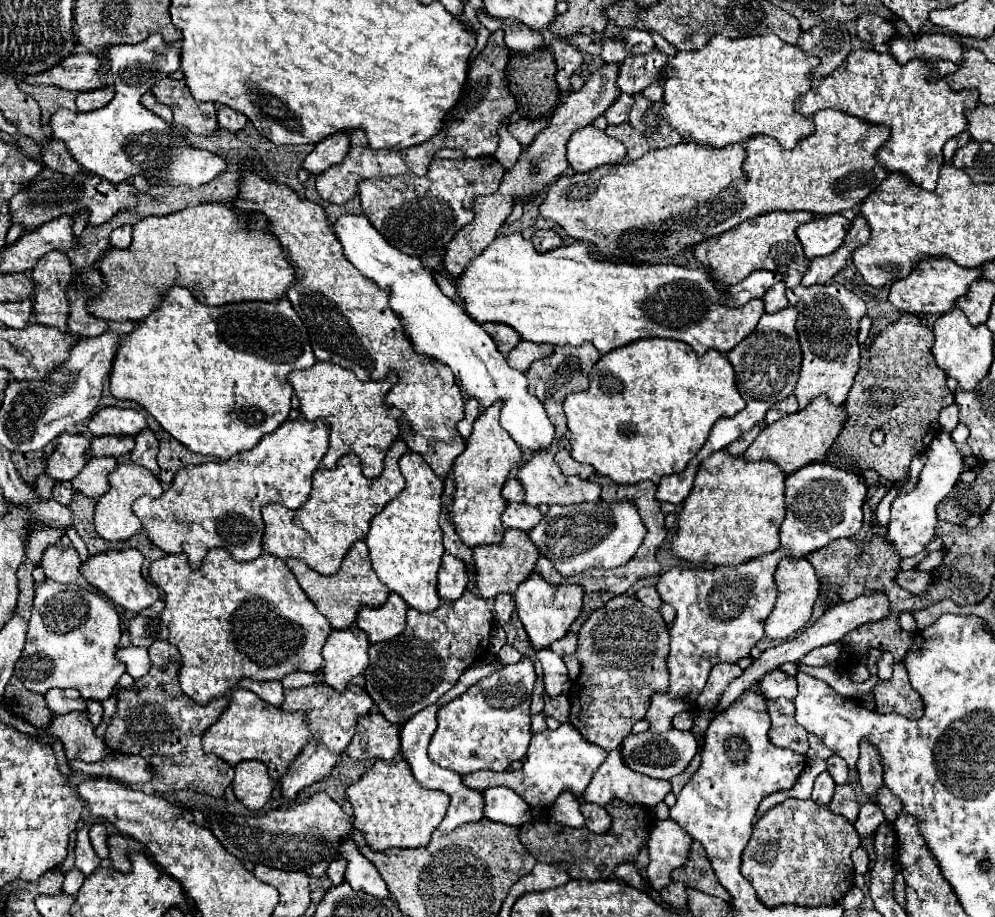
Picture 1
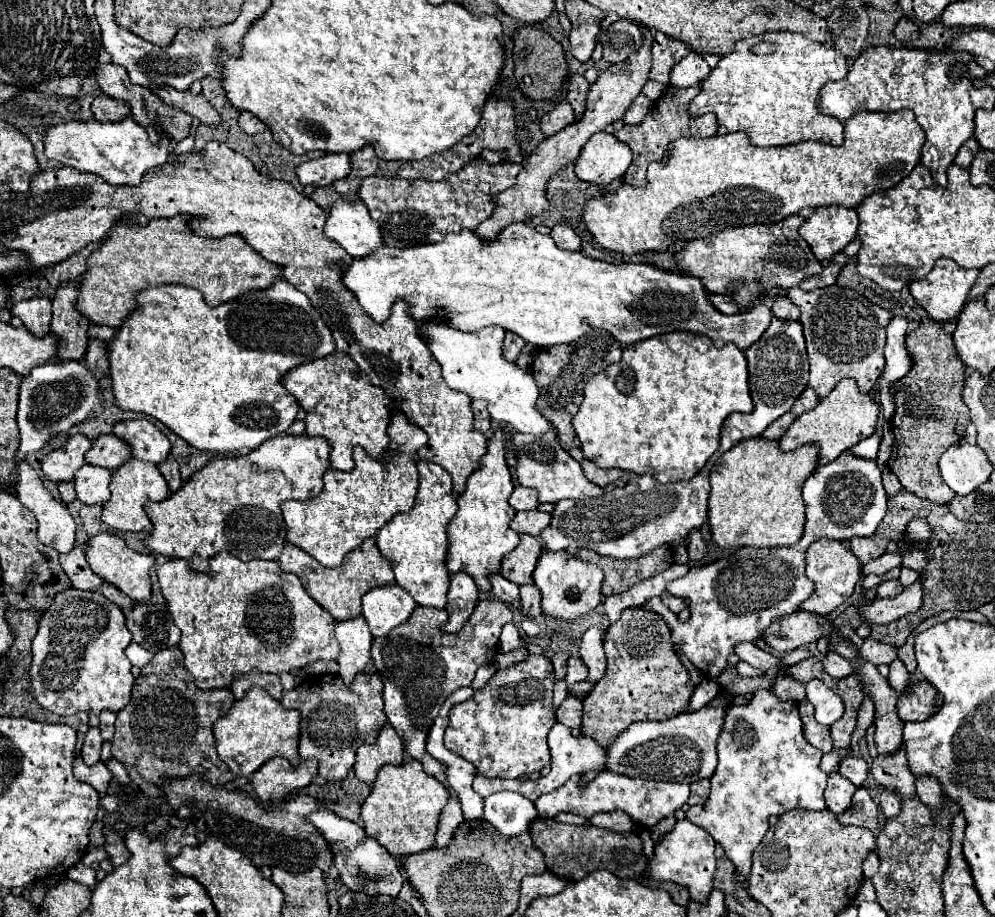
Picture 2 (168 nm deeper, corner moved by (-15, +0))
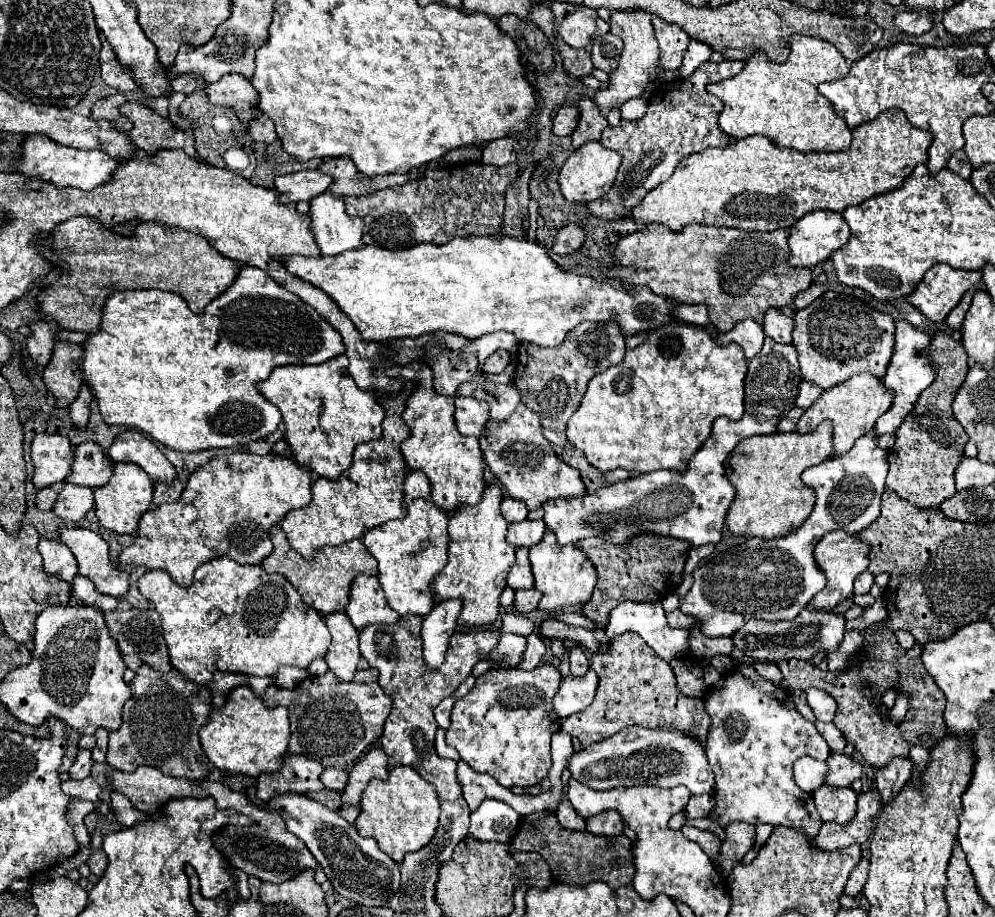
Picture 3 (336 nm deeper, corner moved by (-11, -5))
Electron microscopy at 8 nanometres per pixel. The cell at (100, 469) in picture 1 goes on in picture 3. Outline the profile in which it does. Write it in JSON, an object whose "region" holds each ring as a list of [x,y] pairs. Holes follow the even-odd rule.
{"region":[[[63,483],[53,511],[63,521],[77,523],[91,507],[93,507],[93,489],[73,485],[73,483]]]}

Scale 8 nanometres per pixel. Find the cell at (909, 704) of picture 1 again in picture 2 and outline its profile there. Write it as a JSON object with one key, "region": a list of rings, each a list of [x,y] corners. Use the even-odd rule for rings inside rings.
{"region":[[[919,682],[909,696],[899,696],[897,710],[903,722],[927,720],[933,712],[937,690],[929,682]]]}

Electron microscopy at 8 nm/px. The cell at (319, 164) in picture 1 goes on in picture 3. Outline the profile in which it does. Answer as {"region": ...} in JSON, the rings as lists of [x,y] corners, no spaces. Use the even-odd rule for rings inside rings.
{"region":[[[319,169],[297,171],[297,173],[275,177],[275,191],[279,191],[279,197],[281,197],[279,201],[283,203],[311,201],[313,197],[325,193],[331,181],[333,179],[321,173]]]}

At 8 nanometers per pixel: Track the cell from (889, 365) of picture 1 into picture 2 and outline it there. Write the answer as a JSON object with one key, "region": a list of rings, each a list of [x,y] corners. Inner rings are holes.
{"region":[[[933,318],[921,320],[919,328],[909,332],[907,348],[913,358],[913,368],[907,378],[901,380],[903,384],[895,394],[897,410],[893,416],[893,434],[897,458],[891,458],[887,466],[907,492],[935,504],[947,504],[955,492],[941,478],[939,458],[951,444],[963,440],[969,424],[969,408],[961,398],[965,364],[955,352],[953,336]]]}

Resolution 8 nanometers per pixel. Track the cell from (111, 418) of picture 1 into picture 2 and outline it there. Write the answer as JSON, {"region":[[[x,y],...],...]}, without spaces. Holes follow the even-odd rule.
{"region":[[[149,420],[117,422],[113,434],[129,444],[131,456],[137,460],[161,464],[169,456],[171,444],[167,436]]]}

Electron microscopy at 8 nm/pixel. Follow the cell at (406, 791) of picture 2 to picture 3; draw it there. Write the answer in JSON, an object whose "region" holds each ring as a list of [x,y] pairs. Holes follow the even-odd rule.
{"region":[[[395,767],[389,773],[387,781],[371,779],[363,797],[361,813],[355,821],[355,827],[361,837],[373,837],[383,853],[387,853],[395,863],[401,863],[403,857],[411,851],[425,847],[435,831],[439,821],[439,799],[435,787],[411,767]]]}

